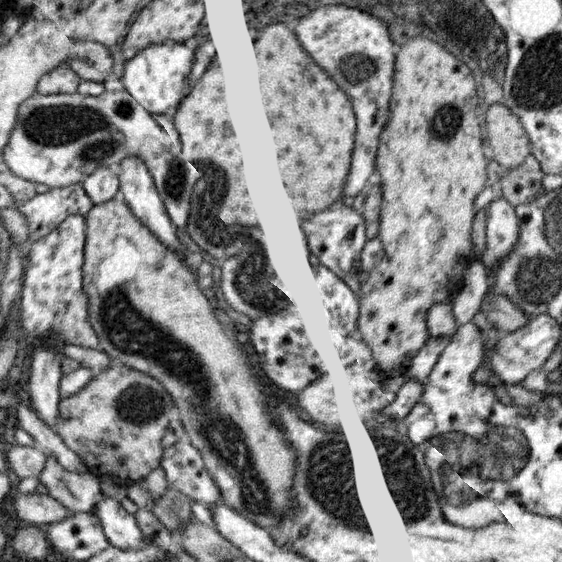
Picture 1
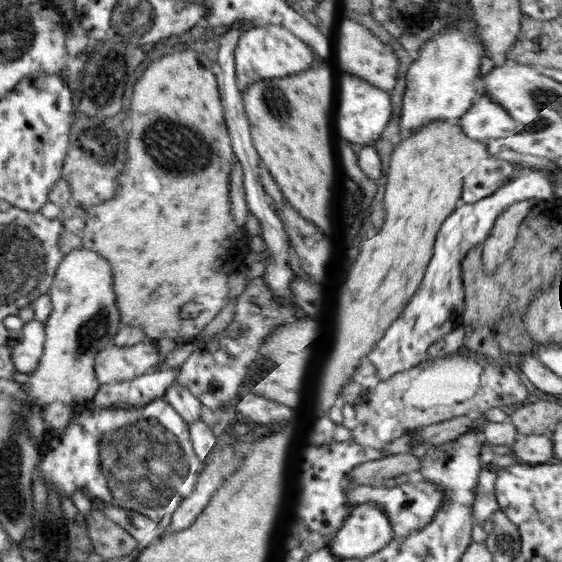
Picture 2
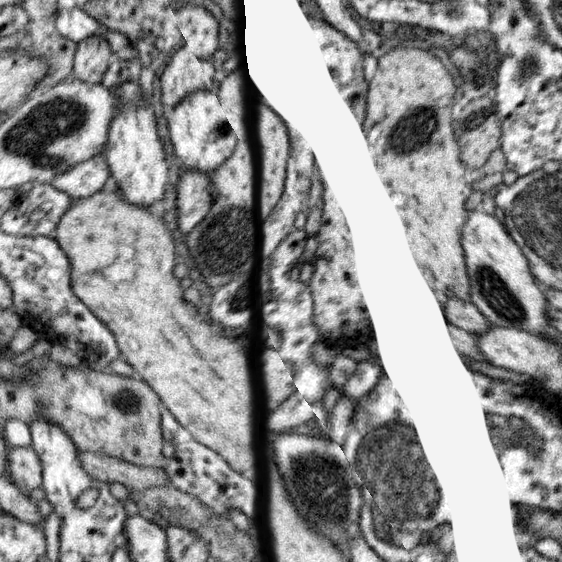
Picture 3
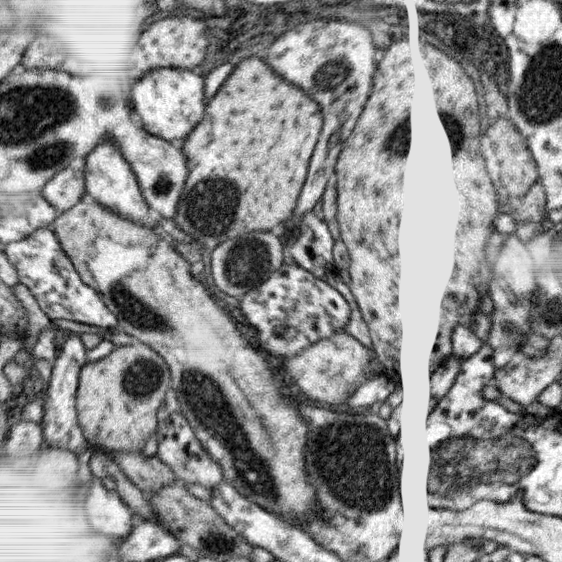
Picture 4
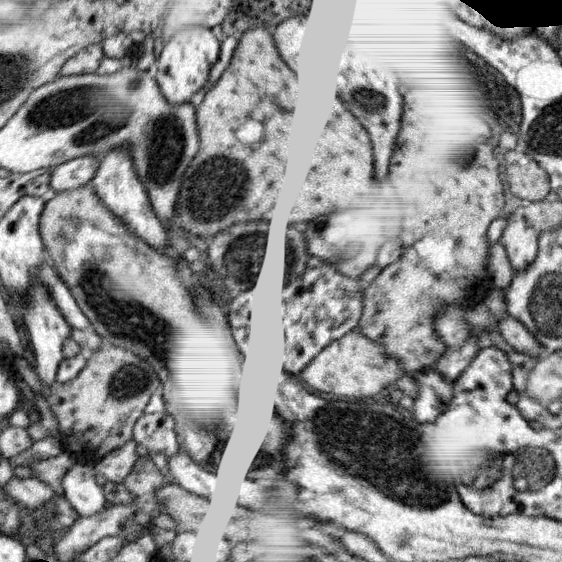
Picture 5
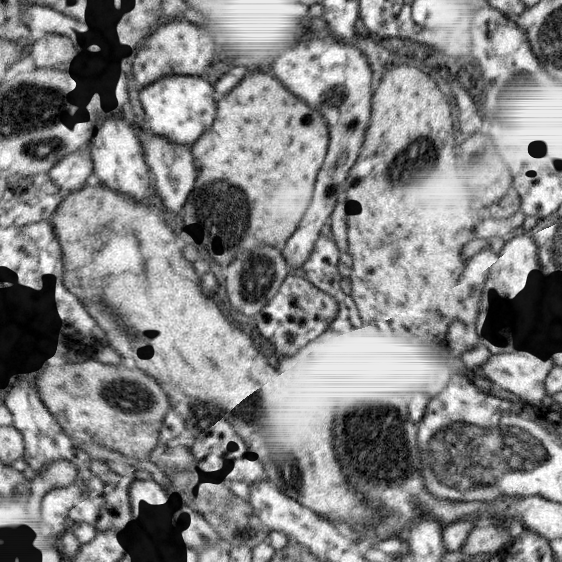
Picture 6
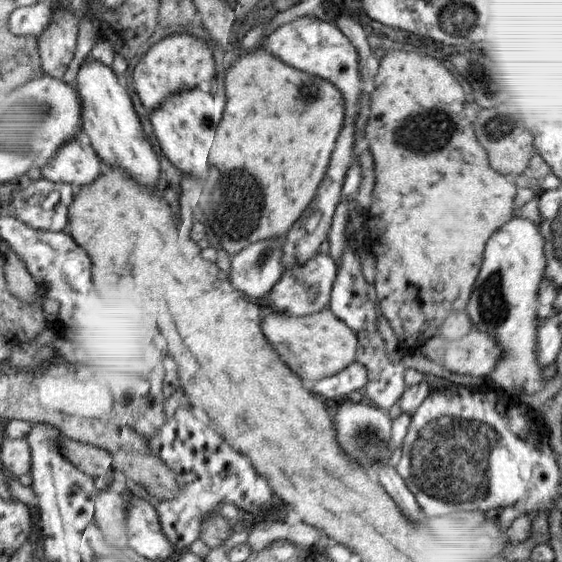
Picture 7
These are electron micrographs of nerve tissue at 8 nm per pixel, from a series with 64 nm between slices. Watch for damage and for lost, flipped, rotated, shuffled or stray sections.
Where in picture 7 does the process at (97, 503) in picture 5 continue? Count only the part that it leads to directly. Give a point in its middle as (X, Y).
(146, 537)

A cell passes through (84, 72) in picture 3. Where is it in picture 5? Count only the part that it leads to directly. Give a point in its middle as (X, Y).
(90, 60)

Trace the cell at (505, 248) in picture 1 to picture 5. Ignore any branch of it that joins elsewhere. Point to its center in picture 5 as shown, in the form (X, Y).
(522, 243)

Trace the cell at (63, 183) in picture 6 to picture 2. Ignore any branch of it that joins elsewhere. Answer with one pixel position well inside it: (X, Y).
(485, 124)

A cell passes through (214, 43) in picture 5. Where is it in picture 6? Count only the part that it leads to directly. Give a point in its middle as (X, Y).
(177, 109)

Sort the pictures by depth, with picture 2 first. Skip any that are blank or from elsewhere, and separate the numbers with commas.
2, 7, 3, 6, 4, 1, 5

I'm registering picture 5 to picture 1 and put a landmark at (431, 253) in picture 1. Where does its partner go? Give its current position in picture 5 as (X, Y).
(451, 266)

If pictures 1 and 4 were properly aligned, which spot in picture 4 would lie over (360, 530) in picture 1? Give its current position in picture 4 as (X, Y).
(360, 512)

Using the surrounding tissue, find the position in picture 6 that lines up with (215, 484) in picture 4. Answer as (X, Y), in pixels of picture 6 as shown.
(247, 475)

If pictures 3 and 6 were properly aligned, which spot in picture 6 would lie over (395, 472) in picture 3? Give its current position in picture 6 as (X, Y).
(464, 456)

